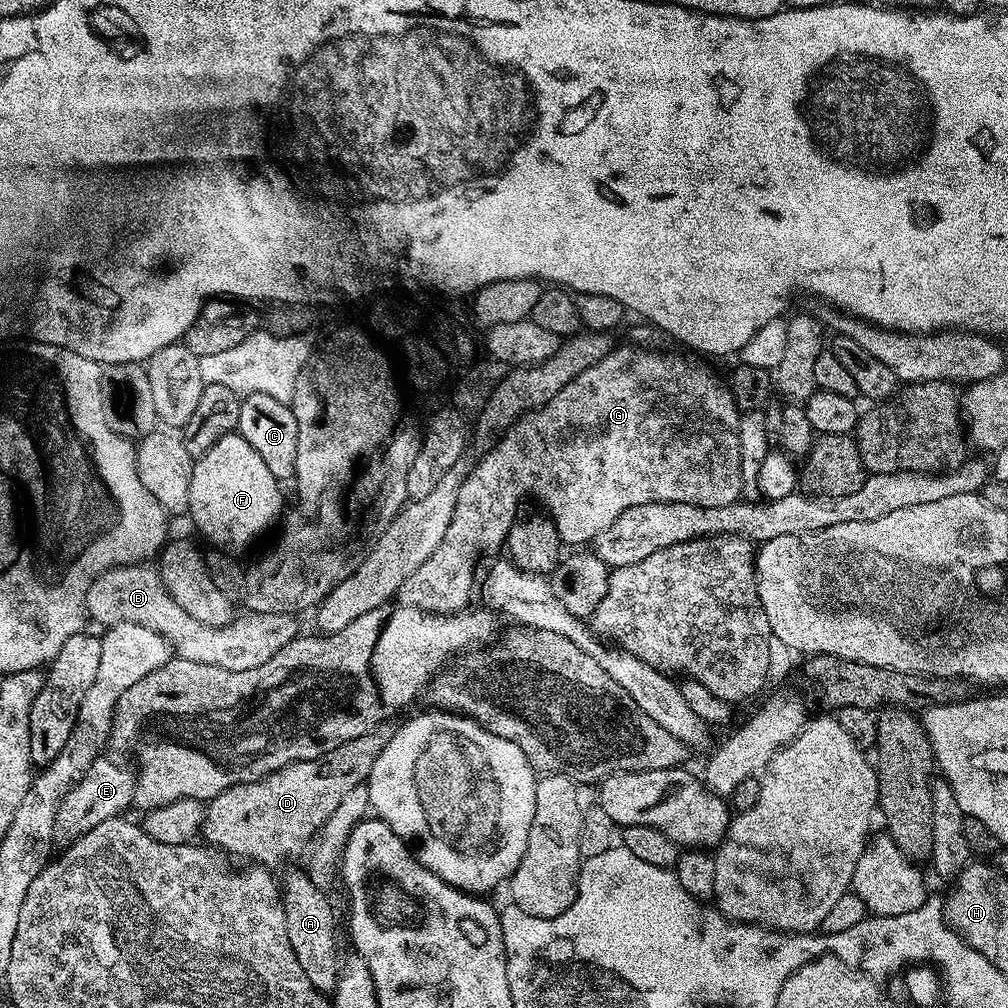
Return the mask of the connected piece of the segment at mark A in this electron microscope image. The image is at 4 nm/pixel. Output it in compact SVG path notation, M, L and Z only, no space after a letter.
M307 871L288 872L284 880L282 876L286 938L290 938L290 950L294 950L298 966L302 966L302 974L310 978L310 986L328 994L335 989L340 977L342 955L340 956L340 940L336 937L336 912L324 895L309 880Z

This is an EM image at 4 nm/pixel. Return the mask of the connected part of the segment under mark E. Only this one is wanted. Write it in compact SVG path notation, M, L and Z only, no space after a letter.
M107 758L95 760L84 777L62 798L54 825L55 839L71 842L94 830L94 826L102 826L102 822L123 817L127 813L124 811L133 807L137 783L133 769L131 772Z

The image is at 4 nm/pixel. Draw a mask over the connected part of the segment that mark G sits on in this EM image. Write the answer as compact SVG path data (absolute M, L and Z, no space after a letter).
M652 346L627 347L613 347L612 351L605 354L597 364L582 370L582 374L578 374L578 378L574 378L569 384L562 386L562 390L558 390L558 394L554 394L554 398L550 398L550 402L546 402L541 408L535 408L532 412L524 413L519 420L515 420L491 445L493 448L465 476L462 476L458 484L458 498L454 502L452 521L446 526L446 534L442 538L438 550L434 550L434 554L430 554L430 558L426 558L426 562L422 562L422 566L418 566L414 575L406 578L406 582L402 582L398 593L401 605L421 608L424 612L438 616L463 613L469 607L467 604L472 600L472 583L476 580L476 563L479 562L480 555L483 552L496 552L499 548L501 551L505 547L512 525L518 519L516 511L519 510L520 503L527 496L532 500L537 500L545 508L541 509L554 522L561 541L565 545L576 544L572 546L584 546L595 540L598 534L602 534L602 530L606 530L606 526L610 526L610 522L614 522L614 518L618 518L620 514L630 510L630 506L642 506L650 502L686 502L694 506L717 508L718 506L730 506L741 499L744 492L742 454L740 453L740 417L742 413L736 407L731 387L725 381L724 384L720 381L718 373L711 372L706 365L699 364L696 360L691 360L691 358L696 359L691 355L688 357L679 356L676 352L655 352L655 347Z

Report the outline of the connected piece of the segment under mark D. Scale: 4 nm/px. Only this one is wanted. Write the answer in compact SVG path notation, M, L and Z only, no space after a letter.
M380 730L367 732L362 738L356 738L330 750L319 760L303 760L288 768L283 768L281 772L272 772L254 784L239 784L215 796L213 800L207 801L206 807L203 809L203 839L208 839L209 845L215 846L221 853L227 854L229 857L241 856L244 862L255 862L269 870L275 869L275 864L284 864L287 860L302 855L304 847L306 847L306 852L309 845L317 839L326 818L330 818L330 814L334 814L334 810L340 805L342 798L346 798L346 794L350 794L350 790L354 790L354 786L365 783L372 775L374 762L378 762L378 754L382 754L382 750L388 745L388 736L382 733L383 731Z

